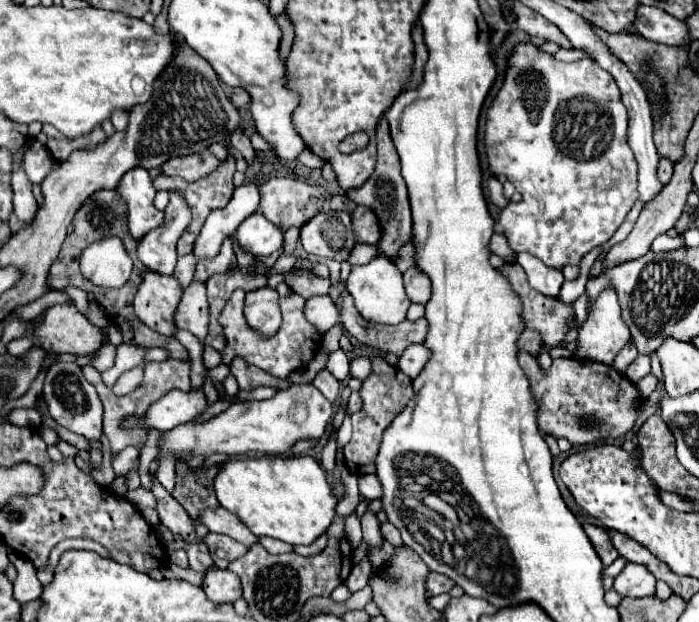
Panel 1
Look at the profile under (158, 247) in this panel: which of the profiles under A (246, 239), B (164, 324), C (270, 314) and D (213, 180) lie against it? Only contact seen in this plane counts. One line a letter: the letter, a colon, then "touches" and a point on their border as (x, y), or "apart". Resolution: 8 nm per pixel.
A: apart
B: touches (159, 272)
C: apart
D: touches (191, 216)

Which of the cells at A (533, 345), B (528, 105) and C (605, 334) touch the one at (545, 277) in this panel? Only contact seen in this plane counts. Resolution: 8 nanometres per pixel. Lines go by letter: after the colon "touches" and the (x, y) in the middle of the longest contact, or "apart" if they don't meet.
A: apart
B: touches (540, 260)
C: apart

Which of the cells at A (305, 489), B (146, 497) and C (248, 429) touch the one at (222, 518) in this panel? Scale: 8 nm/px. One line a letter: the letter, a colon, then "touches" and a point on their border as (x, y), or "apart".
A: touches (240, 520)
B: apart
C: apart

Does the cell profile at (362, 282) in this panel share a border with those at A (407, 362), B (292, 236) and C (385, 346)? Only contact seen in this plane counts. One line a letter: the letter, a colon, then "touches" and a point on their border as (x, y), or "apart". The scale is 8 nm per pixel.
A: apart
B: apart
C: touches (365, 318)

